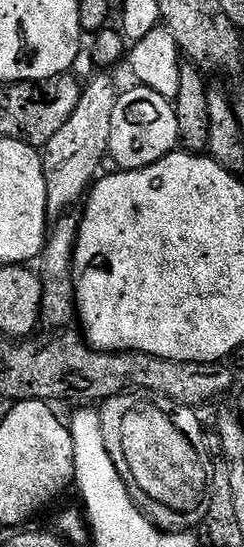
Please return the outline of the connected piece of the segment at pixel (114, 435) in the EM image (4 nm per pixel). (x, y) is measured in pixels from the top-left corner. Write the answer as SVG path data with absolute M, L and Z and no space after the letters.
M134 389L106 400L99 411L105 449L117 473L143 490L134 492L134 503L160 529L195 529L207 517L209 479L195 444L203 439L203 423L195 415L184 403Z

